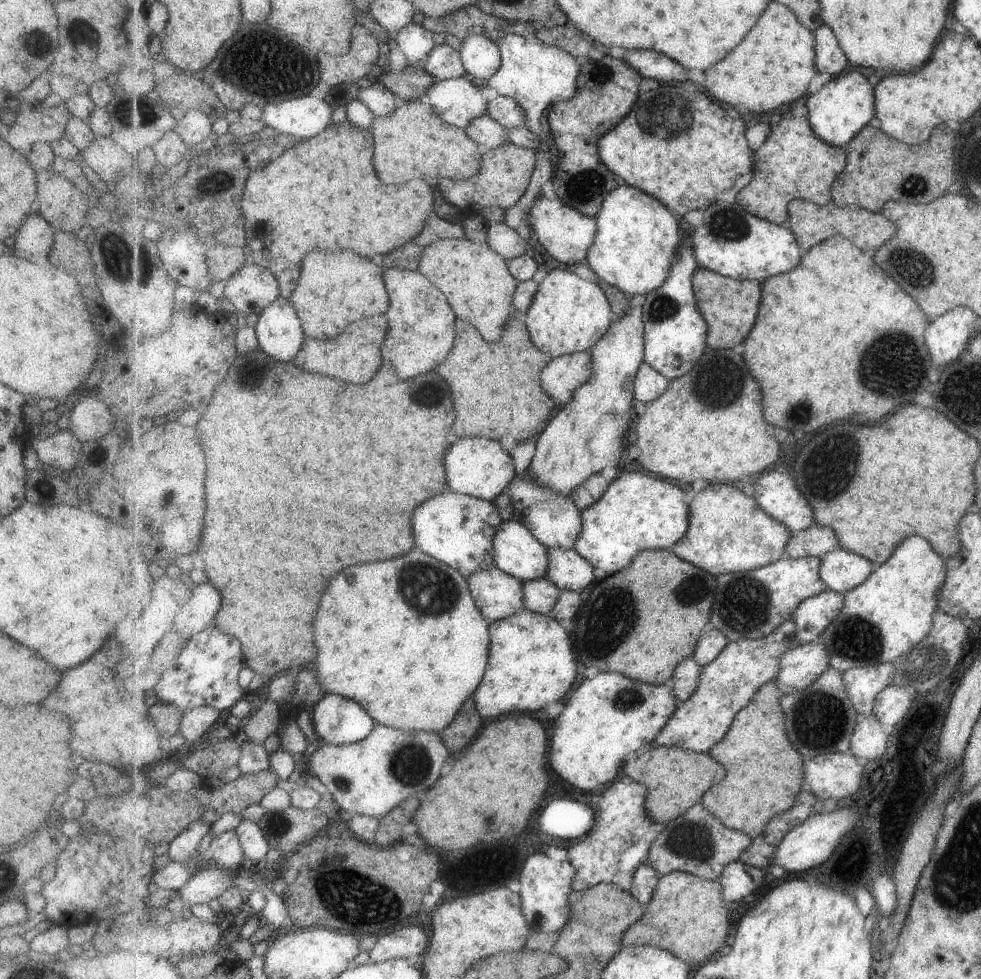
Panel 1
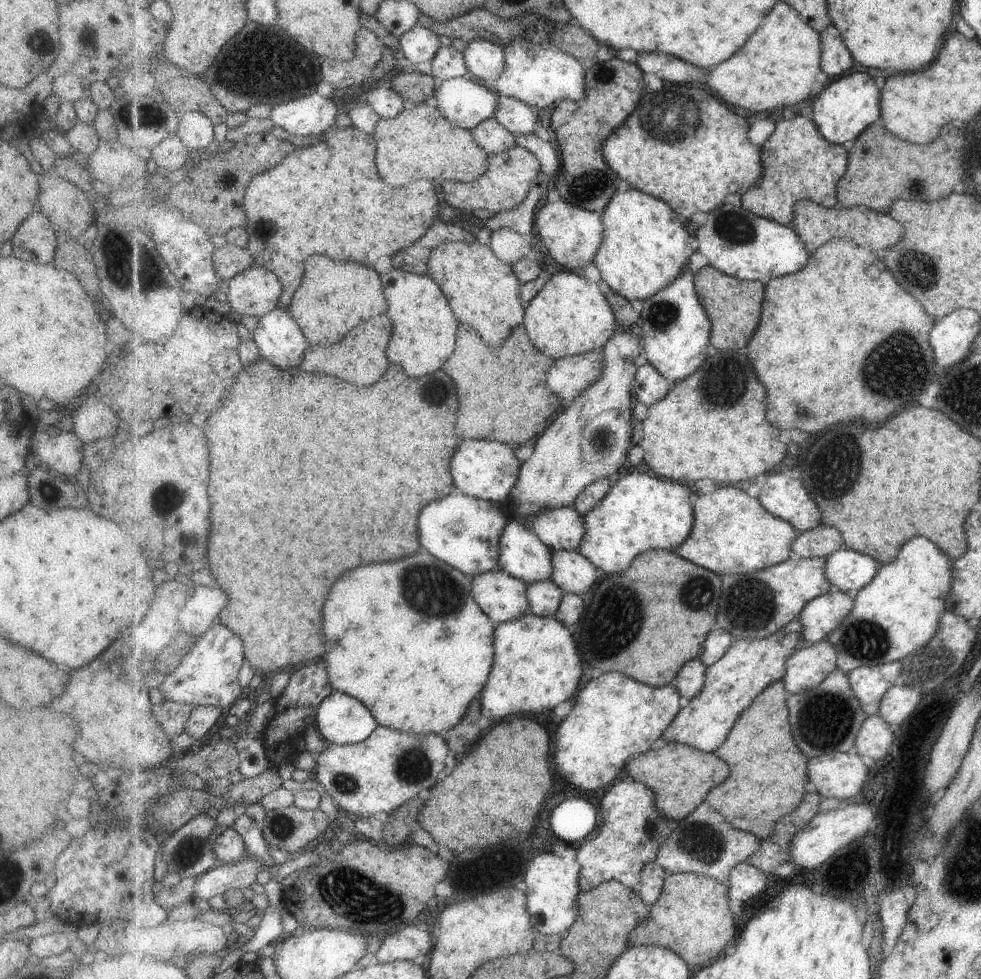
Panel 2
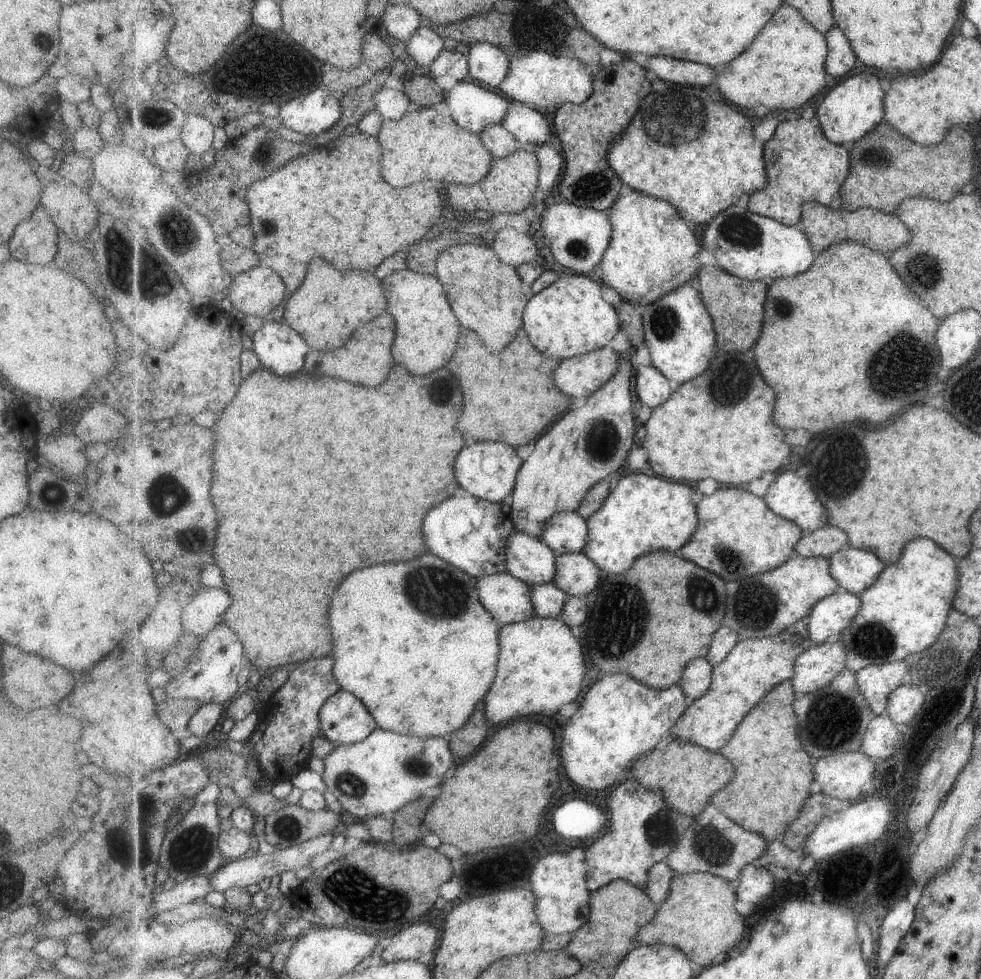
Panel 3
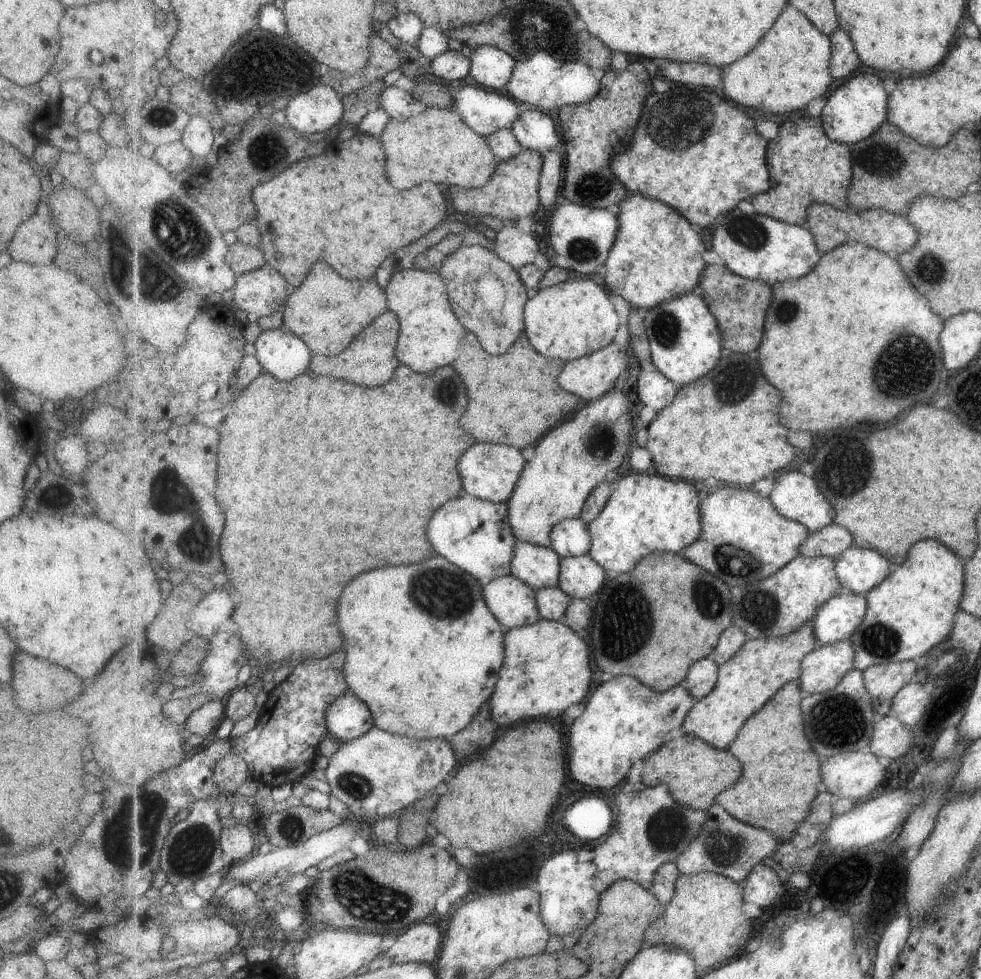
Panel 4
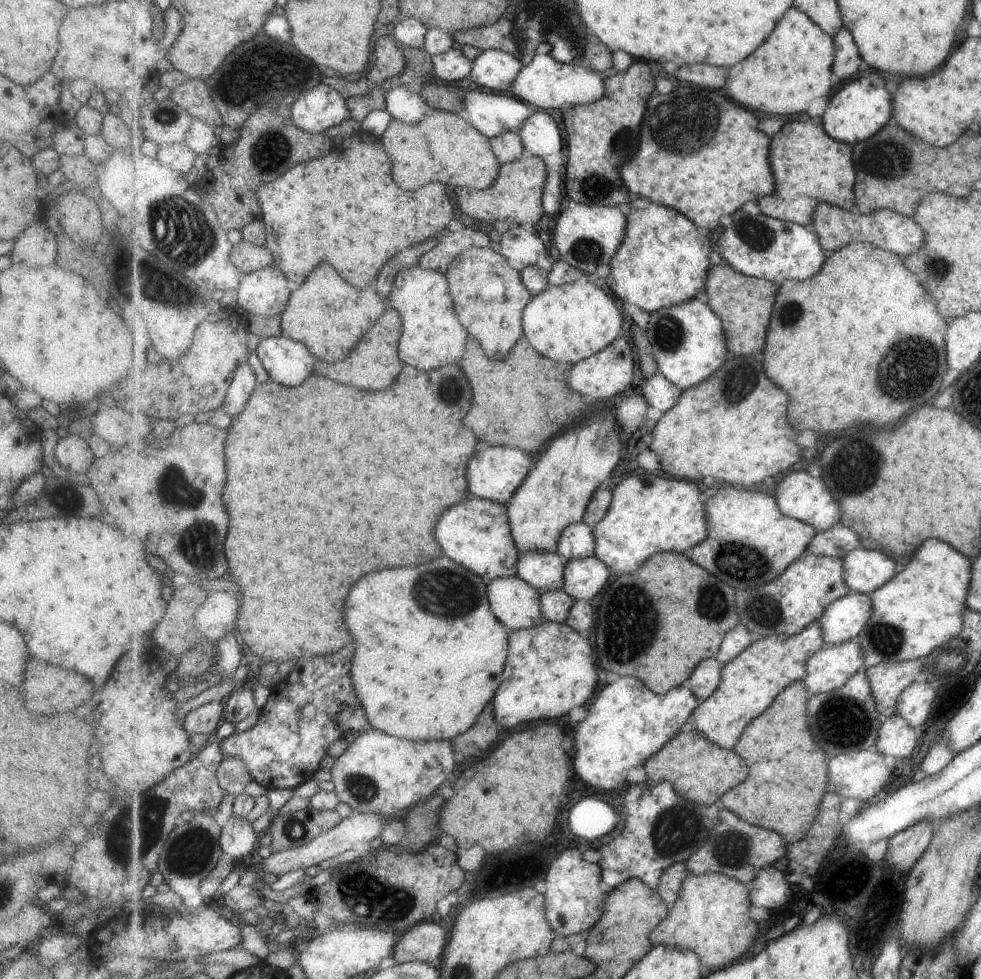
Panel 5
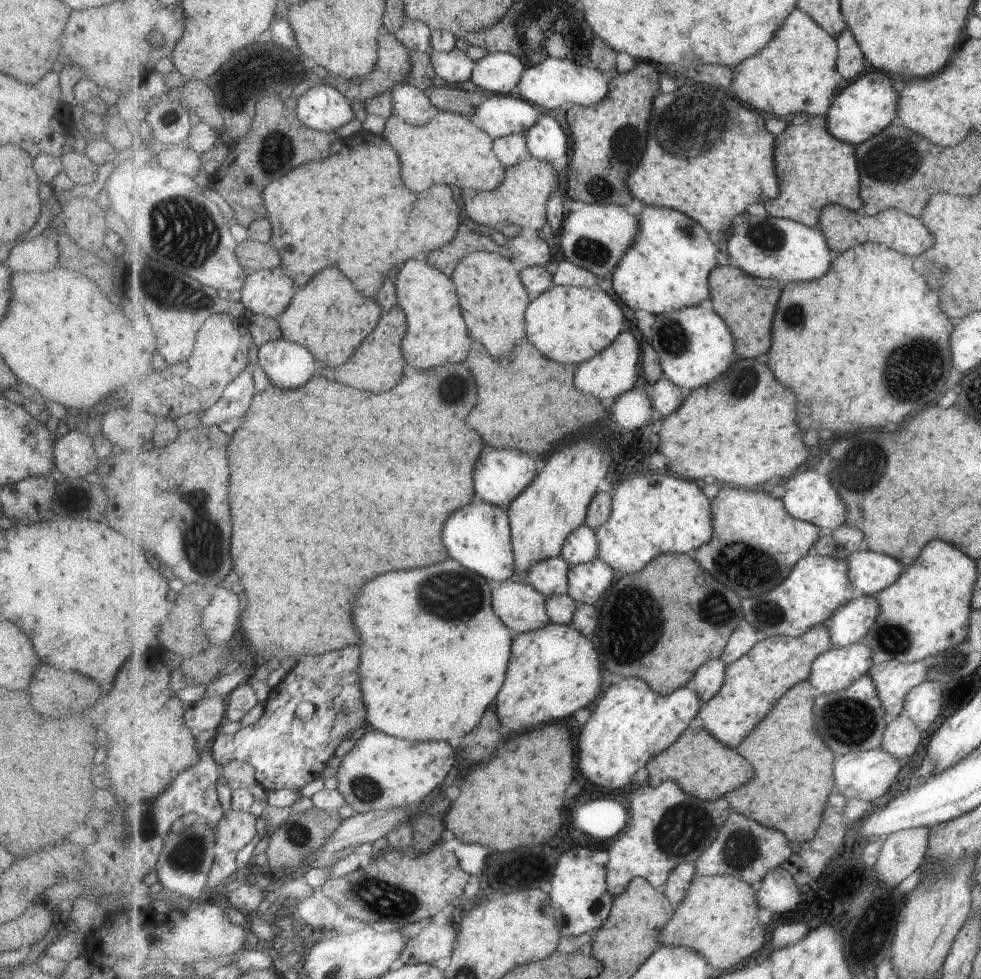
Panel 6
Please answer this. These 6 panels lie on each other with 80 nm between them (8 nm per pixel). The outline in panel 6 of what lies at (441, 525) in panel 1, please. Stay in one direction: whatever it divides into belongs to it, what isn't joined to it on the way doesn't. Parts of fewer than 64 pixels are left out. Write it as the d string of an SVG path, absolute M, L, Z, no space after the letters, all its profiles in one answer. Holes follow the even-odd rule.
M475 499L475 502L469 503L461 512L455 512L455 516L451 516L451 520L447 522L445 534L443 534L447 550L451 552L451 558L489 580L511 579L516 564L510 513L505 507L492 505L483 500Z

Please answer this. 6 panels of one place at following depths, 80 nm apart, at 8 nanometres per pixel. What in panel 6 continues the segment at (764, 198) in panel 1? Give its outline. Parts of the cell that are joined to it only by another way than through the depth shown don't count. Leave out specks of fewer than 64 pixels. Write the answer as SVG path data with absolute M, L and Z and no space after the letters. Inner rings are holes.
M827 116L809 117L802 124L787 126L776 136L775 160L781 196L765 202L768 214L819 227L822 210L827 205L840 204L854 211L861 210L862 175L856 148L831 134Z

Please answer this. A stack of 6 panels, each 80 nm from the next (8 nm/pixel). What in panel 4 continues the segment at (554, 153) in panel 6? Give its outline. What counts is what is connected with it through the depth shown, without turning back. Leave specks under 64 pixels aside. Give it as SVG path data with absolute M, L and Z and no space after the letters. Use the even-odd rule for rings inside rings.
M528 107L512 126L525 150L546 155L561 144L557 124L539 108Z

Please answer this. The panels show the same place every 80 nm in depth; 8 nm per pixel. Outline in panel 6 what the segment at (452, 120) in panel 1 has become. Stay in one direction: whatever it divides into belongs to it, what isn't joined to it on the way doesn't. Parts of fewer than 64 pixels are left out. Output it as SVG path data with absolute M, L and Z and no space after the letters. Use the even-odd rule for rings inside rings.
M493 95L486 98L476 108L476 114L473 115L475 122L477 122L481 128L485 129L492 137L499 138L515 133L525 133L531 127L534 127L544 114L541 114L541 110L538 110L538 106L529 102L527 99L519 100L513 98L510 95Z

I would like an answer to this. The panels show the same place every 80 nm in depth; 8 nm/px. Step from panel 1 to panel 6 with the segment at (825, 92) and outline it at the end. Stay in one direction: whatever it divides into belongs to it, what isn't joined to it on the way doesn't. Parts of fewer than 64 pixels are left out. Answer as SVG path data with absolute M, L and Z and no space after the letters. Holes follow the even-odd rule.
M881 70L860 76L845 87L835 98L827 114L831 134L842 141L860 145L862 142L883 132L898 116L900 94L893 80Z

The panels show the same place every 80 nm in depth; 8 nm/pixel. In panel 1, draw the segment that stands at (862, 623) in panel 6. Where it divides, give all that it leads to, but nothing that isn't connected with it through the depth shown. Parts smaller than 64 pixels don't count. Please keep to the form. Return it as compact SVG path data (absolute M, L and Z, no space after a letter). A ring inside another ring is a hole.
M825 590L804 600L792 616L798 626L796 644L817 641L842 614L844 606L845 595L831 590Z

